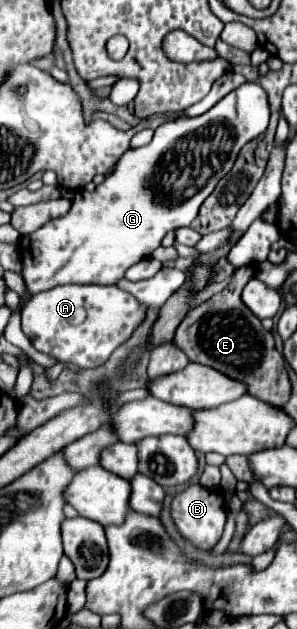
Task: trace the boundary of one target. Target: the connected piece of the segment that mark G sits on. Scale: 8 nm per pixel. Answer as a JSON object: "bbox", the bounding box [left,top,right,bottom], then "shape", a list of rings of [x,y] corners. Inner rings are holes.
{"bbox":[18,83,270,293],"shape":[[[244,83],[240,89],[236,89],[236,91],[232,91],[230,95],[226,95],[218,105],[214,105],[210,111],[206,111],[206,113],[200,115],[200,117],[178,117],[178,119],[174,119],[174,121],[162,123],[162,125],[154,131],[154,139],[152,139],[148,145],[138,147],[138,149],[130,149],[130,151],[126,151],[126,153],[120,157],[120,161],[118,161],[118,165],[114,167],[114,171],[112,171],[110,175],[106,175],[106,181],[104,181],[102,185],[98,185],[94,193],[88,193],[88,191],[84,191],[84,189],[78,191],[76,197],[74,197],[74,201],[72,201],[72,209],[70,209],[64,217],[58,217],[58,219],[54,219],[52,223],[46,223],[46,225],[40,227],[38,231],[34,231],[32,235],[20,239],[18,247],[20,247],[20,255],[22,255],[22,277],[24,277],[26,285],[28,285],[28,291],[30,291],[30,293],[40,293],[40,291],[52,289],[52,287],[56,287],[56,285],[68,285],[68,283],[78,283],[78,285],[88,285],[88,283],[114,285],[118,279],[124,277],[124,271],[126,271],[130,265],[138,263],[140,259],[144,259],[146,255],[150,255],[156,247],[160,247],[160,241],[162,241],[162,237],[164,237],[168,231],[178,229],[178,227],[188,227],[188,225],[194,221],[194,217],[198,215],[198,209],[200,209],[200,205],[204,203],[204,199],[214,191],[216,183],[232,169],[238,151],[240,151],[248,141],[256,139],[260,133],[266,131],[268,119],[270,119],[270,107],[268,107],[268,95],[266,95],[266,91],[264,91],[258,83]]]}

